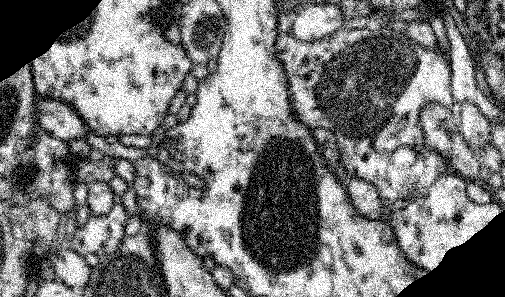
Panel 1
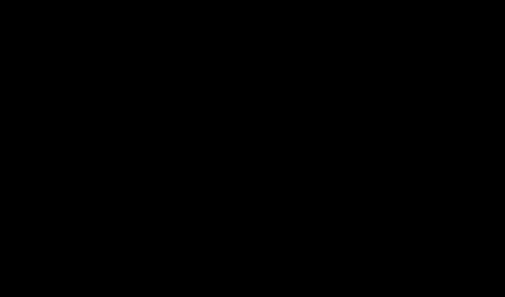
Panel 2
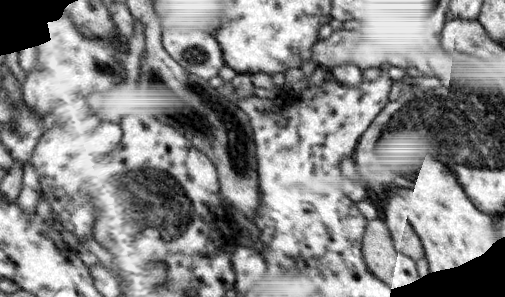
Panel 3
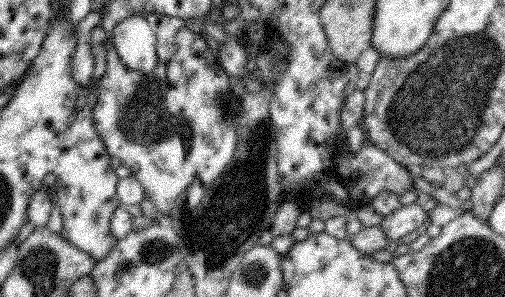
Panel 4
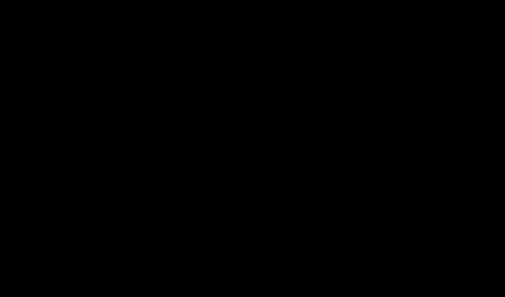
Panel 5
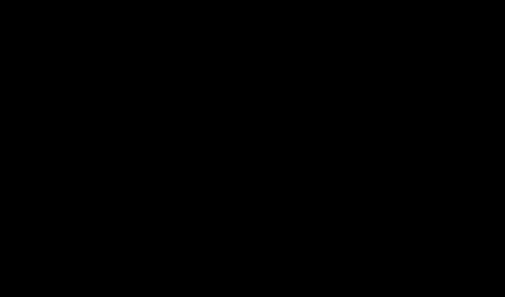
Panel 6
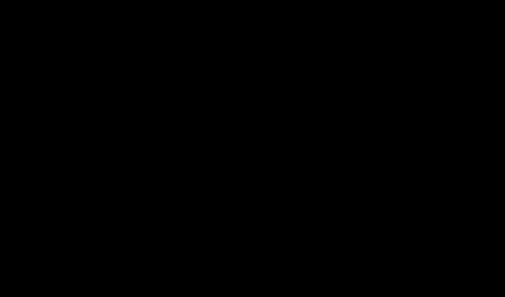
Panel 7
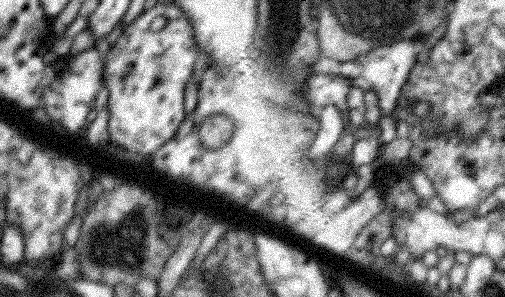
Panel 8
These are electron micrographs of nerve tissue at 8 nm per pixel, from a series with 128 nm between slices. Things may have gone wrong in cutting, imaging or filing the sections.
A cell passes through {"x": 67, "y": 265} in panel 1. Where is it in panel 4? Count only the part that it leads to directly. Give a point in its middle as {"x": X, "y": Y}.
{"x": 504, "y": 219}

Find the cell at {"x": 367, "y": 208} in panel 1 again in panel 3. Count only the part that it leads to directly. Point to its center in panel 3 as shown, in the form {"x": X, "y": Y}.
{"x": 248, "y": 266}

